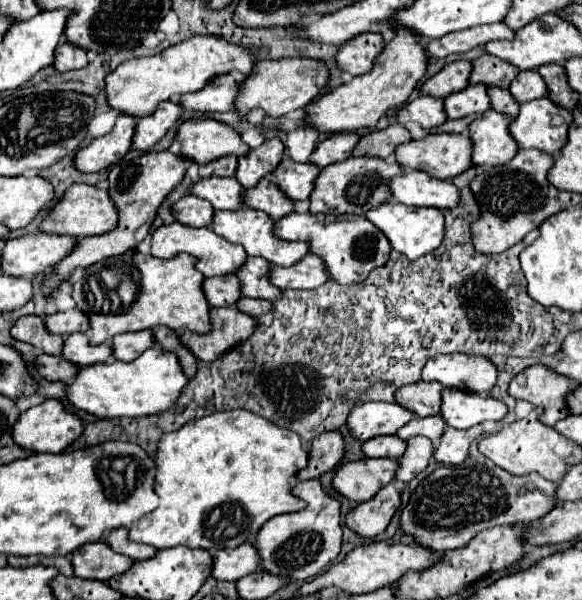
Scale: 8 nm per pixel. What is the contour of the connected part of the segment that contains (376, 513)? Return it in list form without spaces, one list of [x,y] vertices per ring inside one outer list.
[[[386,485],[378,495],[362,505],[356,505],[352,513],[346,515],[346,523],[360,537],[378,537],[386,531],[392,517],[400,507],[400,493],[394,485]]]

